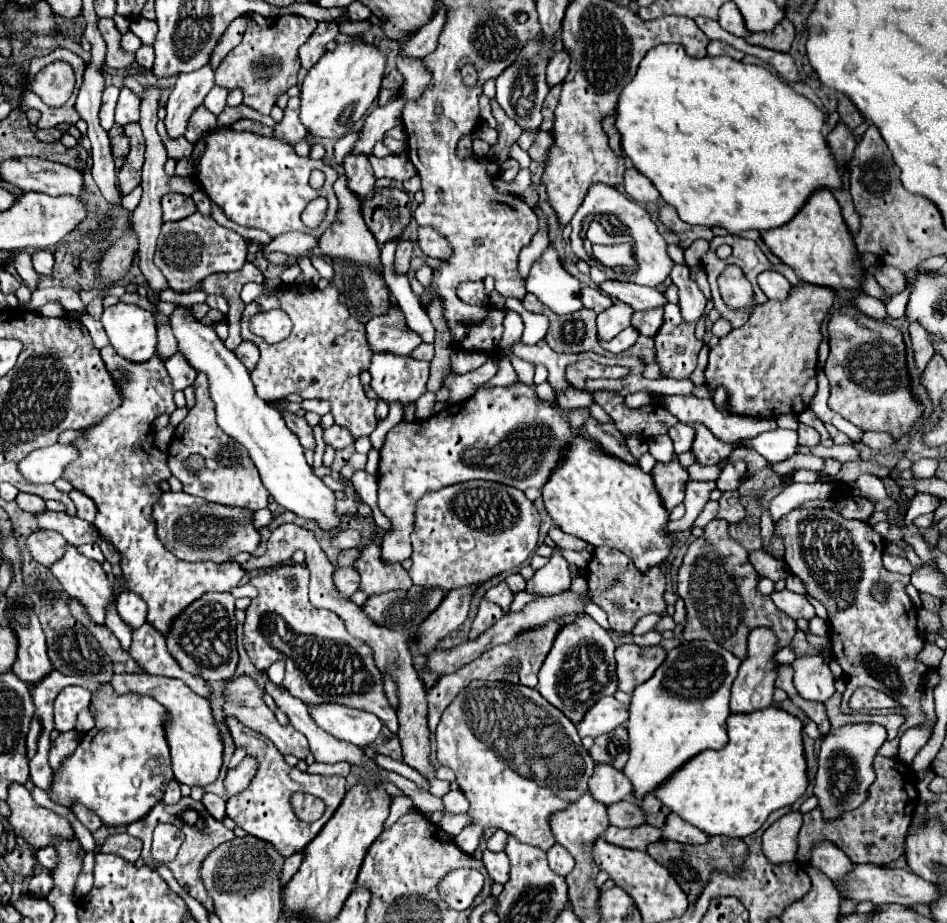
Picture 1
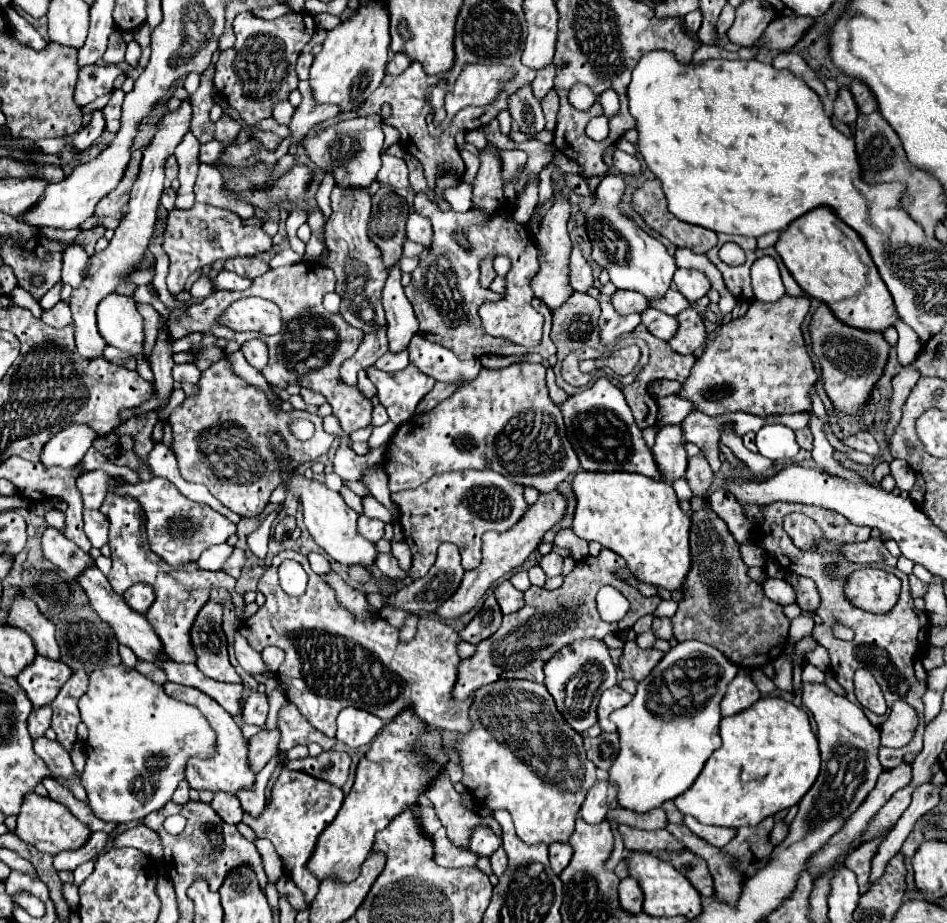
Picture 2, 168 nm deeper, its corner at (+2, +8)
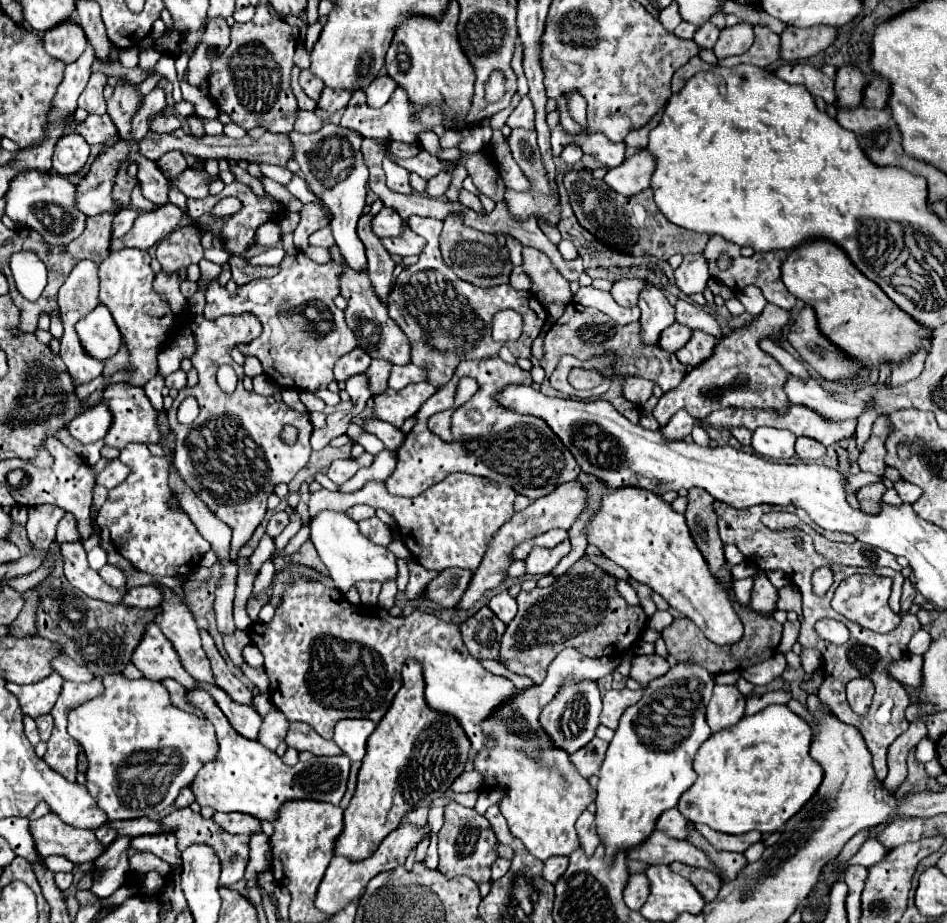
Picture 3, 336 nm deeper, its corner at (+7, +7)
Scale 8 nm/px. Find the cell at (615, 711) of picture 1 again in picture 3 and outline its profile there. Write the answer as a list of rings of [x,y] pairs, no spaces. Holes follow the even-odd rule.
[[[620,689],[620,691],[606,691],[606,695],[602,697],[604,701],[604,709],[600,715],[600,723],[606,725],[608,729],[616,729],[618,727],[618,719],[624,713],[626,707],[630,707],[632,703],[636,703],[642,695],[642,689],[638,691],[630,691],[630,689]]]

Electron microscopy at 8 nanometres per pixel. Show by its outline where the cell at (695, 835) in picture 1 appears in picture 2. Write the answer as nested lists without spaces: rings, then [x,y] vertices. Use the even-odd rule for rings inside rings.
[[[685,816],[685,824],[691,828],[693,834],[697,834],[699,838],[707,840],[709,844],[713,844],[713,846],[717,846],[717,848],[727,846],[727,844],[737,836],[737,830],[719,828],[719,826],[705,826],[705,824],[697,822],[693,816]]]

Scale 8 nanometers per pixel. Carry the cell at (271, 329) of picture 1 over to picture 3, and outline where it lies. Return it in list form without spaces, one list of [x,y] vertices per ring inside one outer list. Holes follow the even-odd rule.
[[[190,315],[190,327],[196,339],[196,351],[190,361],[198,369],[200,381],[192,389],[182,389],[176,395],[174,405],[168,409],[170,429],[176,435],[174,465],[186,485],[232,529],[230,557],[236,559],[238,549],[252,537],[254,529],[264,519],[266,499],[274,493],[274,487],[278,483],[290,483],[294,475],[306,467],[312,453],[312,425],[308,413],[298,413],[284,403],[278,403],[274,397],[262,397],[256,391],[244,389],[244,371],[228,353],[234,345],[262,335],[262,323],[256,315],[222,315],[218,319]],[[224,363],[232,365],[238,375],[238,387],[234,393],[224,393],[216,383],[216,371]],[[188,395],[198,399],[200,415],[192,425],[182,425],[176,419],[176,411]],[[286,423],[300,431],[294,445],[286,445],[280,439],[280,431]]]

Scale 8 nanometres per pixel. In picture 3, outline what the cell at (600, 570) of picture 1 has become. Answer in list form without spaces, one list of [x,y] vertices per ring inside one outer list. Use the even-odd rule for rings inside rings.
[[[576,561],[564,575],[556,577],[556,581],[546,589],[520,591],[516,601],[520,603],[516,617],[506,625],[506,631],[500,641],[500,663],[508,667],[516,675],[526,675],[532,683],[540,685],[546,677],[546,669],[552,659],[566,647],[580,651],[586,657],[614,657],[630,651],[630,645],[638,639],[638,635],[646,627],[646,613],[642,607],[630,607],[618,595],[614,587],[614,577],[606,575],[600,567],[588,561]]]

